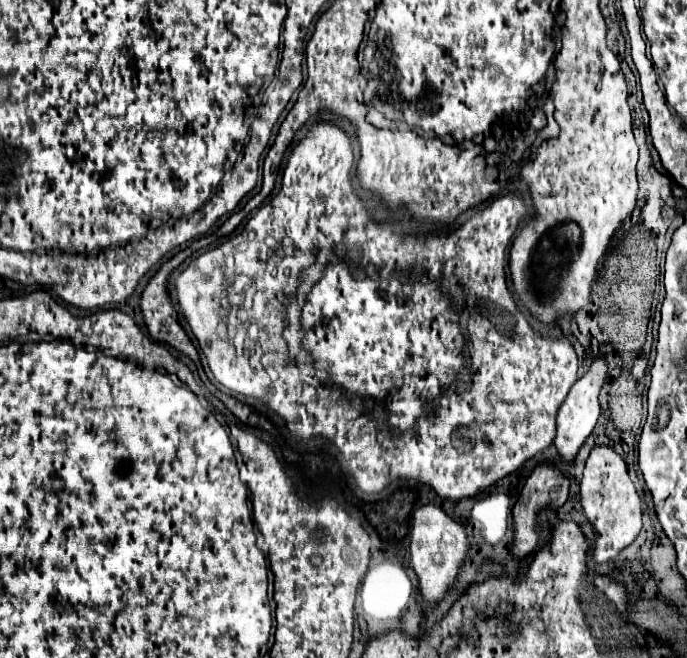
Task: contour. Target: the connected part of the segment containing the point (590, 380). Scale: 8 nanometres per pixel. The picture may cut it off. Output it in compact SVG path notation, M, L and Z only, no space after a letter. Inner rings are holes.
M598 355L590 369L584 373L584 377L580 377L574 387L570 389L566 401L562 403L560 411L558 411L558 419L556 419L556 427L558 427L558 435L554 439L554 445L558 449L558 453L562 455L562 459L566 461L572 461L578 453L578 449L582 447L582 443L586 441L586 437L592 433L594 425L598 423L598 417L602 413L600 409L600 401L598 401L598 395L600 395L600 389L602 385L606 383L608 379L608 363L606 363L606 357L604 355Z

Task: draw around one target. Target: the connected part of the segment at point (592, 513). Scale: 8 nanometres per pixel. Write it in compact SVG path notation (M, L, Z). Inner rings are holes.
M600 445L590 451L580 483L580 503L596 533L596 563L606 563L614 559L624 547L628 547L636 539L642 529L642 499L636 493L632 479L628 477L624 459L612 447Z

